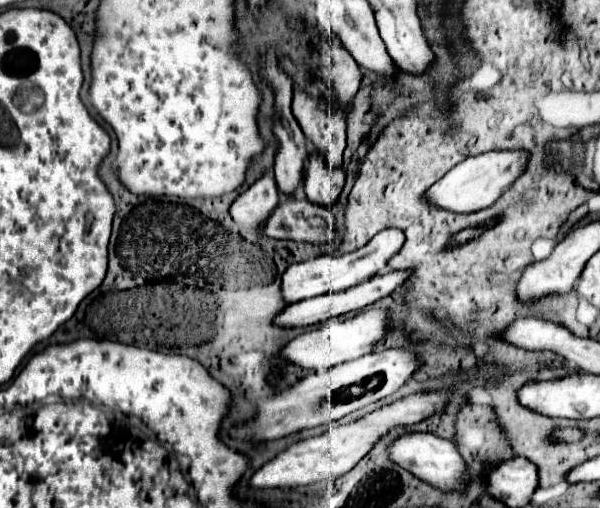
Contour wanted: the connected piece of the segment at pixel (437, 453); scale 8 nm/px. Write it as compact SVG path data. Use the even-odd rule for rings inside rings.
M414 431L414 433L404 433L398 439L394 439L388 445L388 459L392 463L398 463L398 467L410 471L412 475L416 475L418 479L434 485L436 489L442 491L454 491L460 489L462 483L466 481L466 463L460 457L456 445L448 439L440 439L434 433L422 433L422 431Z

